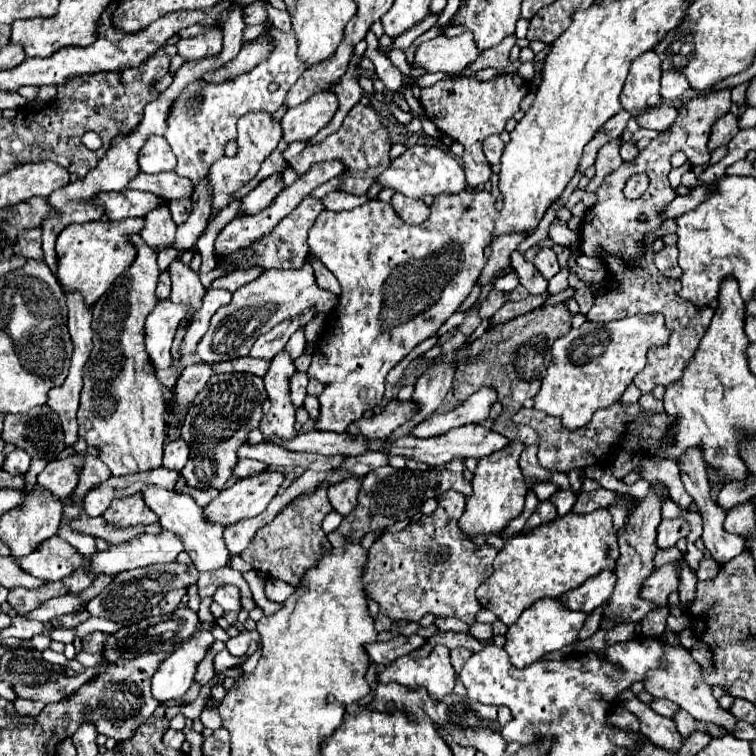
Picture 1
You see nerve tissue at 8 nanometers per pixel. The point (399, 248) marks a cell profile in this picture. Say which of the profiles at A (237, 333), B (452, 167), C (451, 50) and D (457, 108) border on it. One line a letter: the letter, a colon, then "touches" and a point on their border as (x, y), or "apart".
A: touches (335, 305)
B: touches (451, 194)
C: apart
D: touches (476, 187)

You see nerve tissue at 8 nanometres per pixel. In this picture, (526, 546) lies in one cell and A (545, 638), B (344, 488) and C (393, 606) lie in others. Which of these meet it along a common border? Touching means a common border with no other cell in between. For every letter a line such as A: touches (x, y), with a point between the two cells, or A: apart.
A: touches (530, 606)
B: apart
C: touches (484, 581)

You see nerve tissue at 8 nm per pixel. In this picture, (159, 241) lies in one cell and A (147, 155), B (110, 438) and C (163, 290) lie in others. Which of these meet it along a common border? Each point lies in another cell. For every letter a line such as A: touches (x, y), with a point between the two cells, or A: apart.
A: apart
B: touches (147, 243)
C: apart

